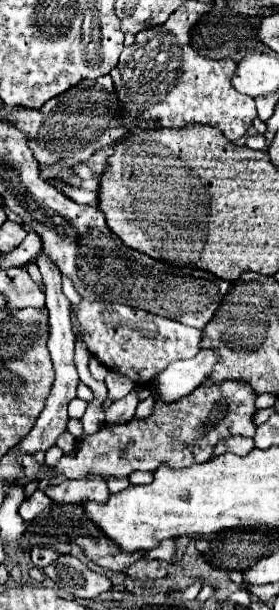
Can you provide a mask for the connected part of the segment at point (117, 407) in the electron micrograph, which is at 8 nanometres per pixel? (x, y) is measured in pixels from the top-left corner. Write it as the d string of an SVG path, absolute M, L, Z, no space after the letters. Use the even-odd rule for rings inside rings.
M135 389L125 399L113 401L105 411L105 421L109 421L109 423L127 423L127 421L131 421L135 417L135 409L137 409L137 403L139 403L137 393L139 391Z

